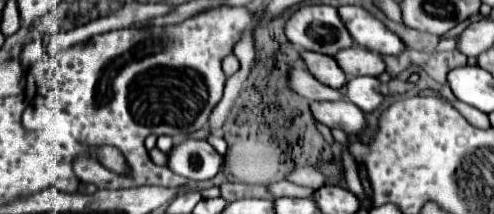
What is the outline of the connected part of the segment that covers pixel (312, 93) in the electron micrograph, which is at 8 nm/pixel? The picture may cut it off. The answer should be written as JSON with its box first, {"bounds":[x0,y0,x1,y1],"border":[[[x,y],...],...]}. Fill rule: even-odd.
{"bounds":[289,62,343,102],"border":[[[295,62],[293,68],[289,70],[289,88],[295,94],[307,98],[309,102],[313,102],[313,100],[343,100],[343,90],[335,90],[335,88],[329,88],[329,86],[317,82],[301,62]]]}

